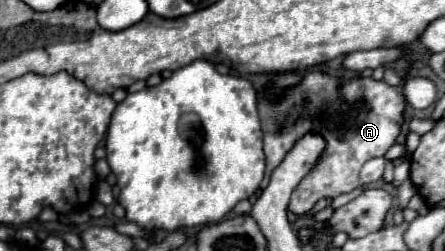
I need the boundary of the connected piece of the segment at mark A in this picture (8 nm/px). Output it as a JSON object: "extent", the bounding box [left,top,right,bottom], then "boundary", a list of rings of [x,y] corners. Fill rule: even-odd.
{"extent":[259,73,403,215],"boundary":[[[305,73],[305,81],[285,97],[285,101],[273,105],[259,105],[259,117],[265,133],[265,177],[261,181],[261,189],[267,187],[271,171],[283,161],[291,145],[307,131],[321,133],[327,139],[325,153],[319,157],[317,165],[311,173],[299,183],[299,187],[291,195],[289,211],[295,215],[307,213],[319,199],[333,199],[343,193],[351,193],[359,187],[359,171],[365,161],[373,157],[383,157],[391,145],[395,145],[401,123],[403,123],[403,83],[399,87],[389,87],[383,81],[375,81],[371,77],[345,81],[341,77],[333,77],[327,73]],[[273,125],[285,125],[281,133],[273,129]]]}

